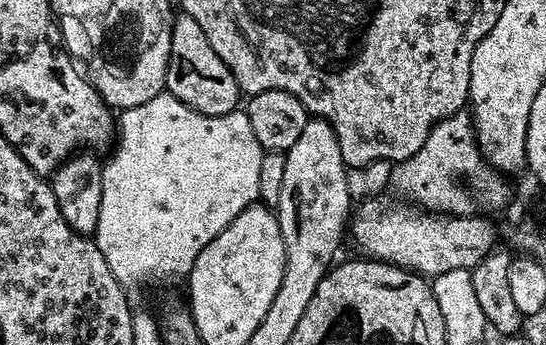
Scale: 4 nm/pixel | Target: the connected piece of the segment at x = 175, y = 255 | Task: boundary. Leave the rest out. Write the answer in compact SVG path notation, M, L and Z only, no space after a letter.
M169 93L153 96L153 100L145 100L145 104L137 104L137 108L122 111L117 118L117 137L110 151L111 159L103 162L103 187L101 188L101 213L97 216L97 228L93 235L97 248L101 248L101 256L105 256L105 264L113 272L119 285L124 288L131 286L163 286L175 277L190 274L197 256L207 249L210 242L214 242L218 234L229 225L239 213L252 205L258 199L257 180L261 169L261 160L265 153L263 145L253 136L253 127L249 124L246 109L236 108L221 116L205 116L193 108L189 108L181 100L177 100Z

